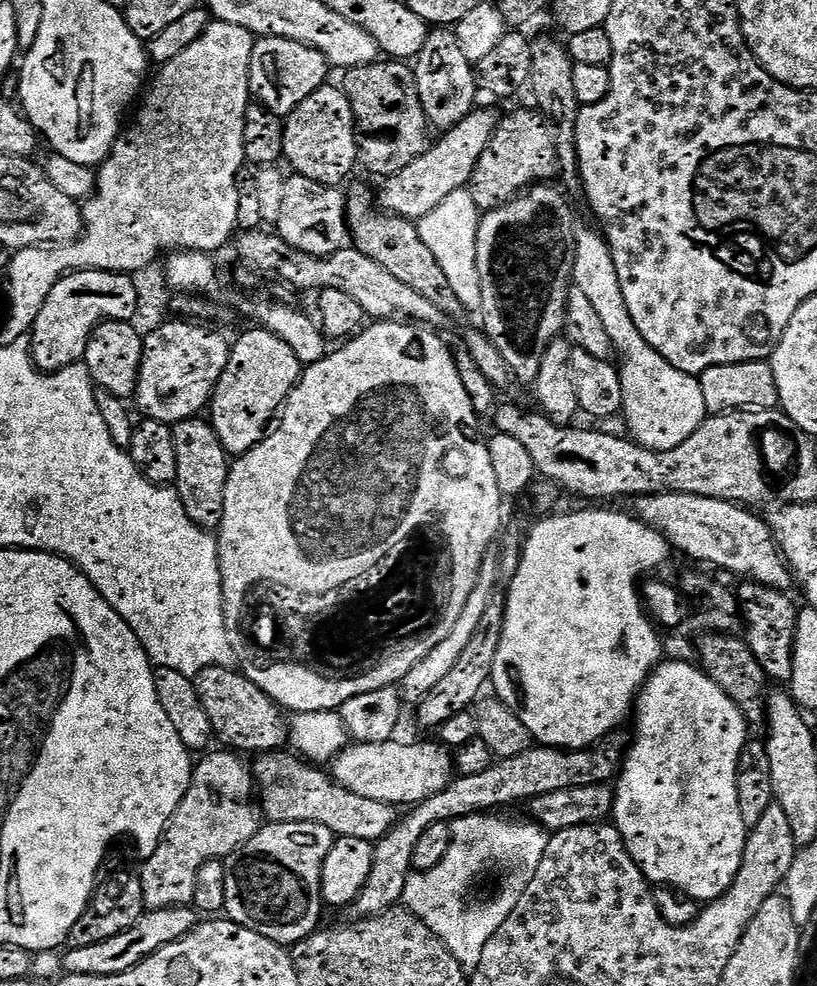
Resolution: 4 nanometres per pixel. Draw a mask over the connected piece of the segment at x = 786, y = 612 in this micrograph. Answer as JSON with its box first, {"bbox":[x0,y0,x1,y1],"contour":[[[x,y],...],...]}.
{"bbox":[738,582,797,681],"contour":[[[744,582],[738,588],[738,599],[743,623],[748,624],[746,643],[754,658],[762,666],[765,677],[769,681],[791,681],[792,678],[792,643],[796,637],[797,605],[792,605],[792,600],[787,591],[778,588],[767,588],[764,584]]]}

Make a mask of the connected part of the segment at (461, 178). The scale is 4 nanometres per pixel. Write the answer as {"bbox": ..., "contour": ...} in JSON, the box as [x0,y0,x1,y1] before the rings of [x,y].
{"bbox":[383,106,498,222],"contour":[[[480,106],[473,110],[469,116],[462,118],[462,122],[447,129],[441,135],[444,137],[437,144],[435,141],[427,152],[414,158],[414,162],[410,162],[410,166],[398,170],[383,181],[383,207],[391,215],[402,216],[405,220],[419,222],[454,191],[467,189],[476,169],[478,158],[482,158],[482,150],[486,150],[497,123],[498,116],[492,112],[487,112],[483,106]]]}

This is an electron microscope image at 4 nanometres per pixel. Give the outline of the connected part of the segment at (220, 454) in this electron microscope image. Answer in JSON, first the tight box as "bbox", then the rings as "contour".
{"bbox":[171,419,230,529],"contour":[[[207,419],[183,420],[171,425],[171,430],[178,458],[178,474],[174,487],[182,498],[182,506],[186,506],[186,514],[190,514],[190,518],[198,527],[219,529],[230,467],[228,451],[222,446],[218,434]]]}

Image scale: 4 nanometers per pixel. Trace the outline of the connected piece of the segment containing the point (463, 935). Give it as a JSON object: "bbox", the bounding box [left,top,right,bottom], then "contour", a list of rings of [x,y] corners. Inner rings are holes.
{"bbox":[403,814,549,970],"contour":[[[477,814],[451,821],[452,841],[450,850],[446,850],[446,858],[442,858],[434,870],[413,871],[404,887],[403,907],[426,922],[466,970],[475,970],[486,942],[498,926],[510,918],[514,906],[518,906],[548,845],[549,833],[539,824],[528,818],[507,820],[500,815],[504,814]],[[495,864],[504,875],[496,888],[496,897],[493,900],[471,900],[476,879]]]}

